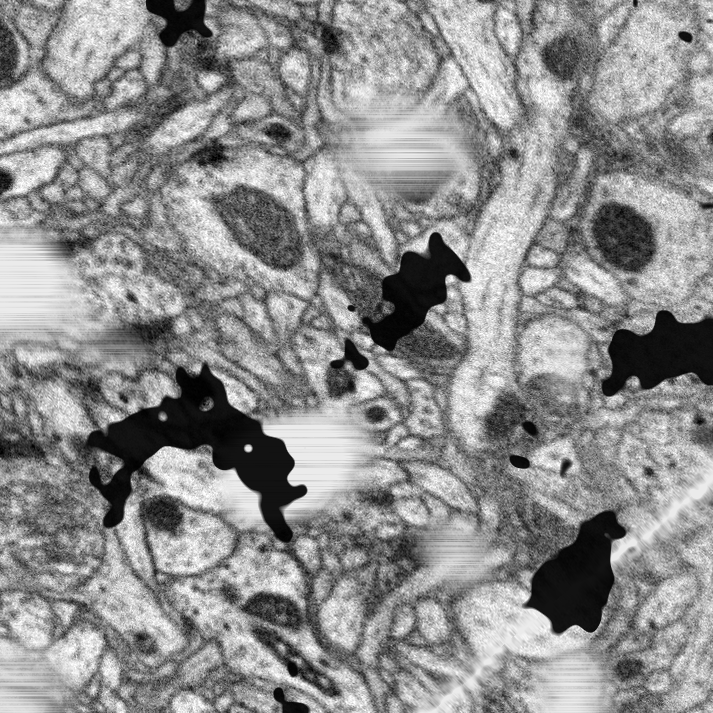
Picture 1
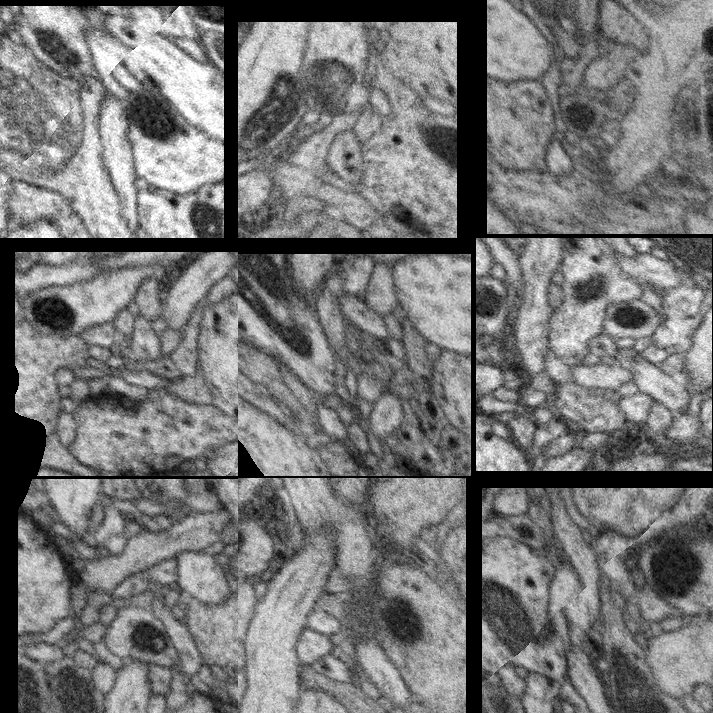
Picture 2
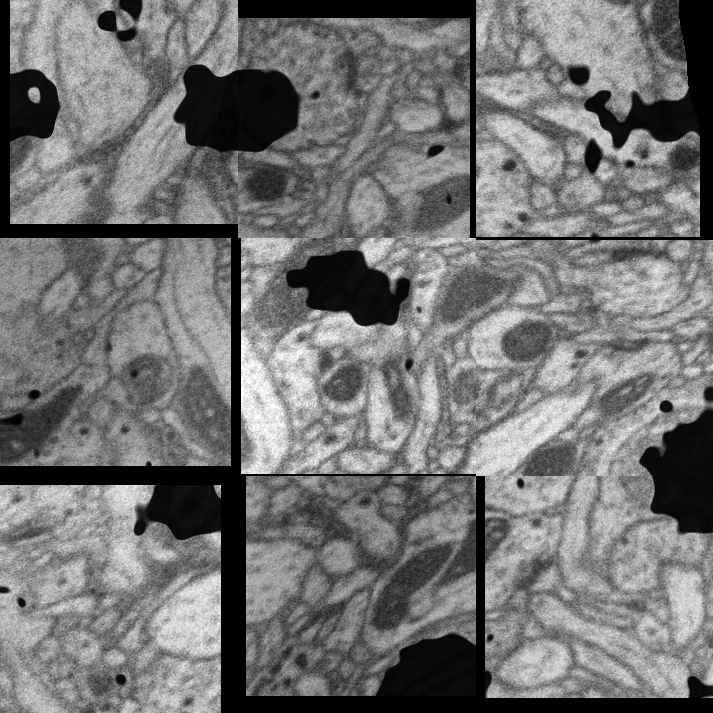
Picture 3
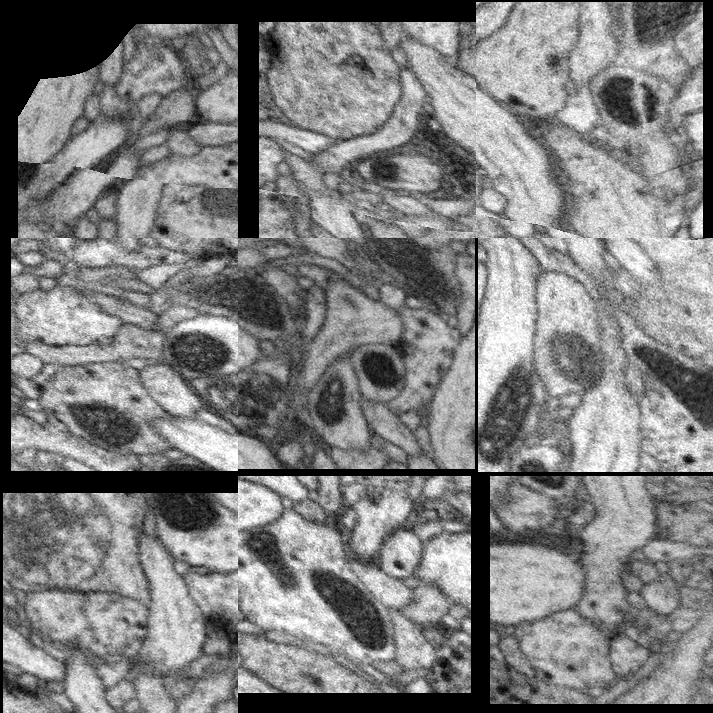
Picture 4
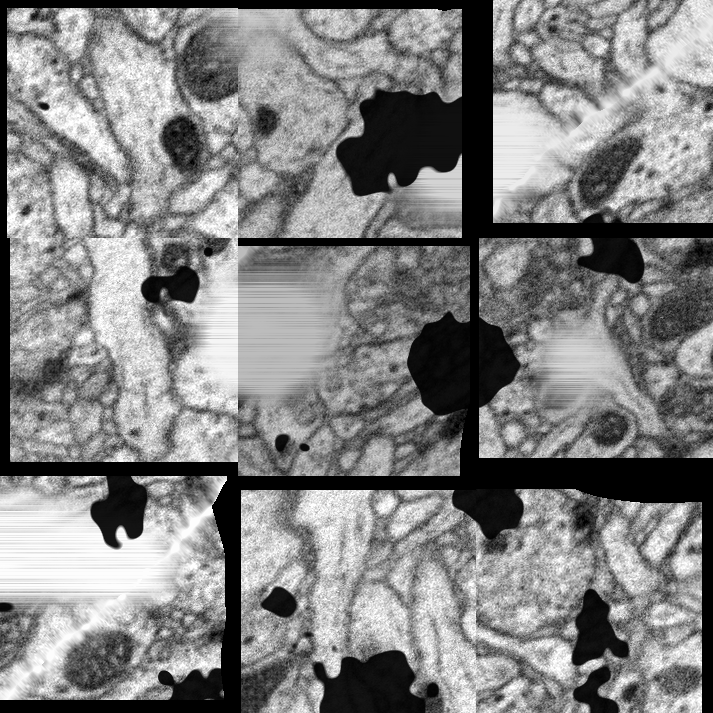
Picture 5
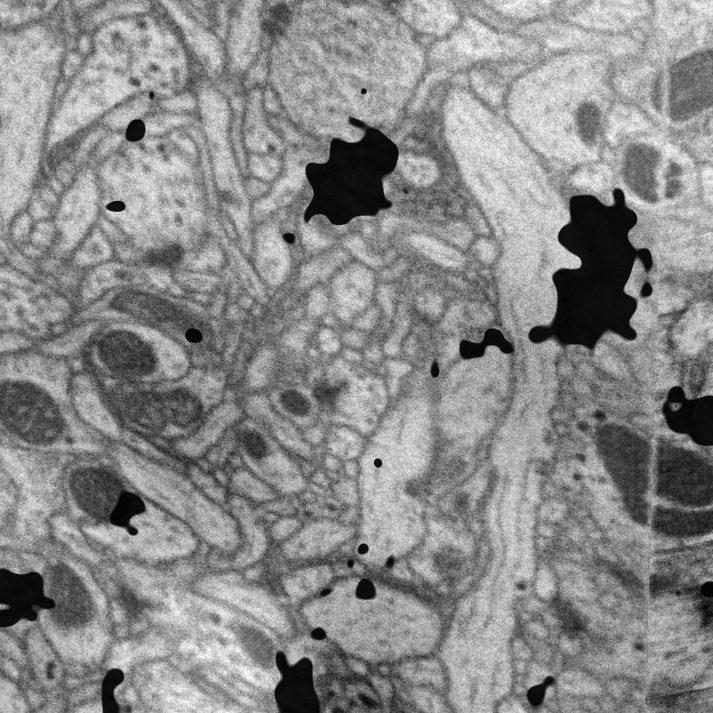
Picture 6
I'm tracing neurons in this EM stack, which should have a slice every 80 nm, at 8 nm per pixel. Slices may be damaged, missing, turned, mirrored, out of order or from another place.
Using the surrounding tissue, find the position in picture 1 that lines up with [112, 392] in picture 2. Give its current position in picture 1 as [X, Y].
[62, 244]

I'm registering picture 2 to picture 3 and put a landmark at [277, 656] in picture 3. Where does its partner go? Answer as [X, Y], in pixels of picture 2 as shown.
[415, 385]

